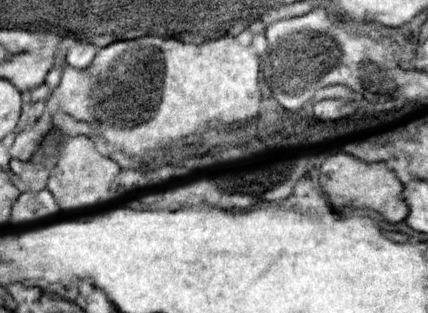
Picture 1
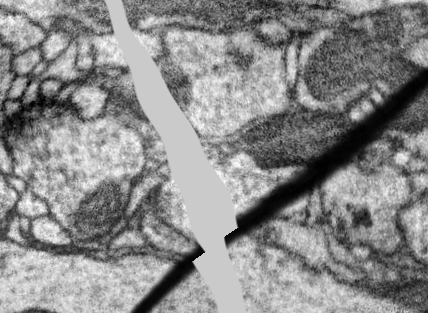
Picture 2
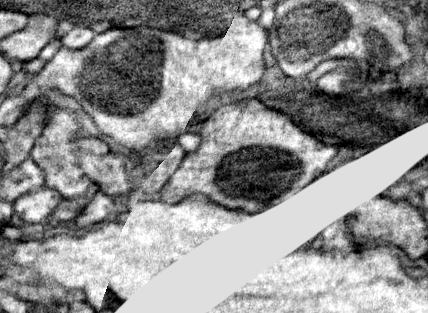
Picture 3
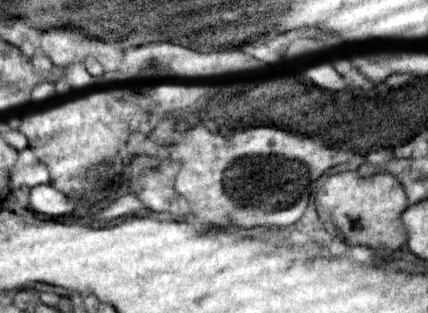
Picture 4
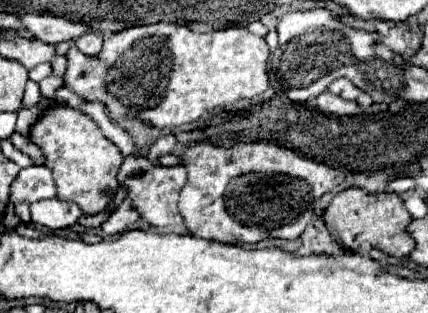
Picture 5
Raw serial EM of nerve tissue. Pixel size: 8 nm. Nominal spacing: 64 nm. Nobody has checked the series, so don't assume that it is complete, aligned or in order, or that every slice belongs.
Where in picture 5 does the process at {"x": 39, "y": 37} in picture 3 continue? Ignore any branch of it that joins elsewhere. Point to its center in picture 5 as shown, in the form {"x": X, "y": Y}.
{"x": 30, "y": 53}

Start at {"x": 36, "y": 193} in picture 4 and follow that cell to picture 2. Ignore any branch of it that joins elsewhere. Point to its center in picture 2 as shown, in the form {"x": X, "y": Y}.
{"x": 46, "y": 232}

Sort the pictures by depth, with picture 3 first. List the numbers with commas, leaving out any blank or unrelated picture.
3, 1, 5, 4, 2

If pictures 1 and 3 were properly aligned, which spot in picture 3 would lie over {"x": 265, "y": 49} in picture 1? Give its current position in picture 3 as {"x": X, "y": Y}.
{"x": 275, "y": 23}

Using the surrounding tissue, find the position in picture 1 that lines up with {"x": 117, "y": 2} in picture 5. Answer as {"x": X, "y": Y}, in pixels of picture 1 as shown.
{"x": 105, "y": 13}

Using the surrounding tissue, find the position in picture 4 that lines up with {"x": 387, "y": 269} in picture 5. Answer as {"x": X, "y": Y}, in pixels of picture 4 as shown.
{"x": 385, "y": 260}

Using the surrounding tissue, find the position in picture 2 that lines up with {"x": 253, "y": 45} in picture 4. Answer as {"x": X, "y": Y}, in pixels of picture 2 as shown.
{"x": 265, "y": 22}

